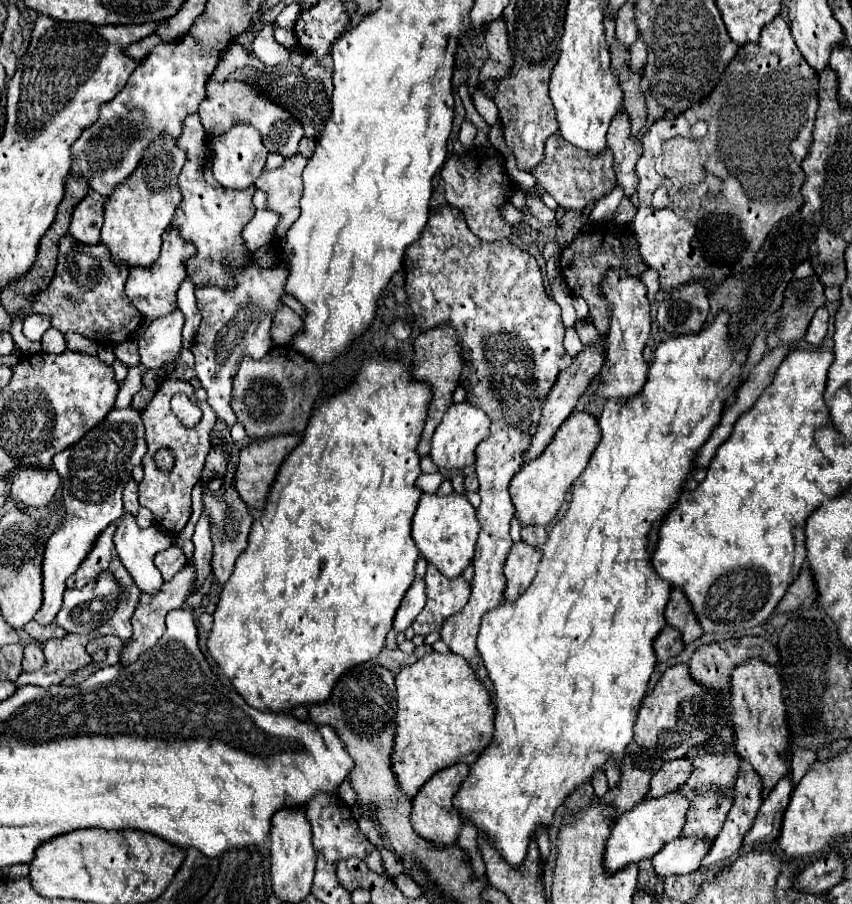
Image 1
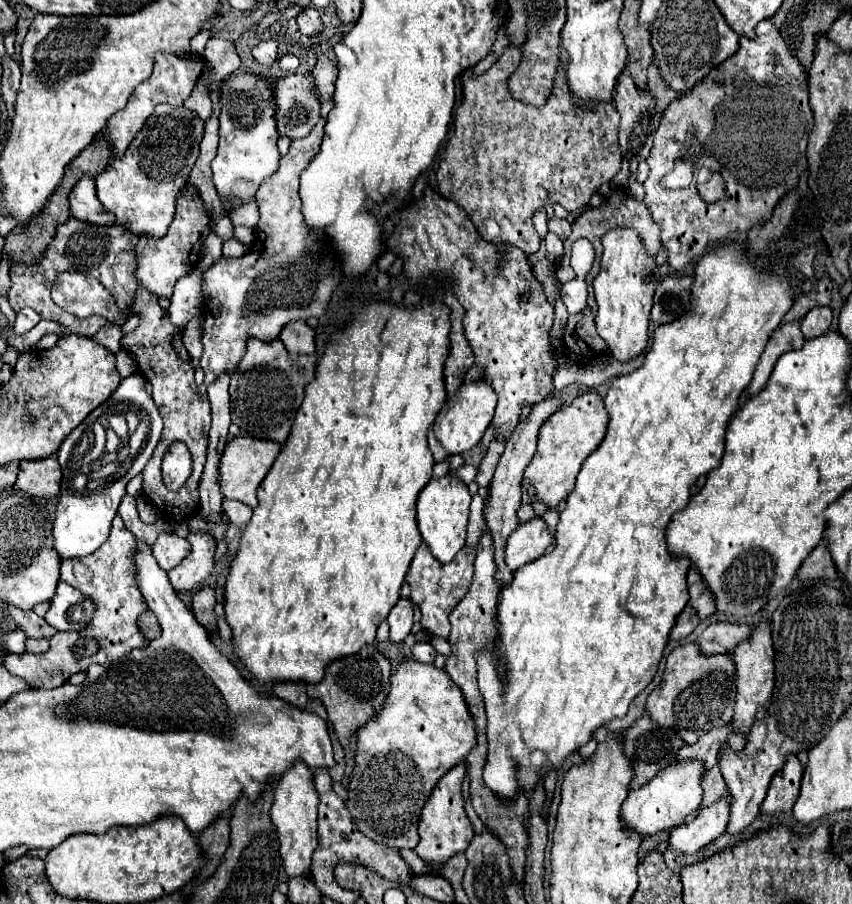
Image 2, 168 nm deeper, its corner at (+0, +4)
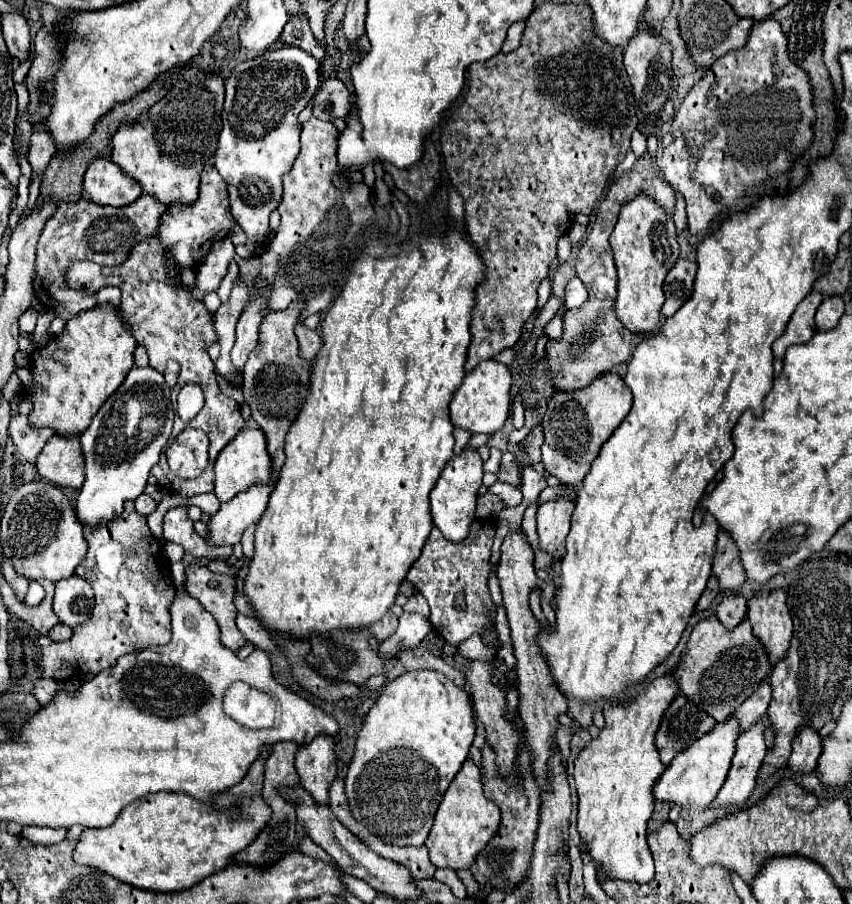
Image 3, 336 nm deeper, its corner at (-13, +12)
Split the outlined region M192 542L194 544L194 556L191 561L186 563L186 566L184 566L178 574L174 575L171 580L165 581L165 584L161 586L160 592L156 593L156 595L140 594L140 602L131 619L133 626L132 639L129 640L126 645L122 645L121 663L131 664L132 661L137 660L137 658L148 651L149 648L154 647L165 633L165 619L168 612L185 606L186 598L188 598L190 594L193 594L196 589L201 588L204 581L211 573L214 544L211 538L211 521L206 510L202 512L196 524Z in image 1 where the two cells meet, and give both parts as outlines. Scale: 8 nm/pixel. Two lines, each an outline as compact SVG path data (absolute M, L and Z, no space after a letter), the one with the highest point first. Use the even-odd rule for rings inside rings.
M203 511L192 536L194 553L191 561L196 567L197 583L195 589L201 588L211 573L213 556L213 540L211 538L211 521L207 511Z
M189 561L171 580L165 581L165 584L161 586L160 592L156 593L156 595L140 594L140 602L131 619L133 626L132 639L129 640L126 645L122 645L121 663L131 664L132 661L137 660L141 654L144 654L149 648L157 644L158 640L160 640L165 633L165 619L168 612L185 606L186 598L196 590L196 583L196 567L192 561Z

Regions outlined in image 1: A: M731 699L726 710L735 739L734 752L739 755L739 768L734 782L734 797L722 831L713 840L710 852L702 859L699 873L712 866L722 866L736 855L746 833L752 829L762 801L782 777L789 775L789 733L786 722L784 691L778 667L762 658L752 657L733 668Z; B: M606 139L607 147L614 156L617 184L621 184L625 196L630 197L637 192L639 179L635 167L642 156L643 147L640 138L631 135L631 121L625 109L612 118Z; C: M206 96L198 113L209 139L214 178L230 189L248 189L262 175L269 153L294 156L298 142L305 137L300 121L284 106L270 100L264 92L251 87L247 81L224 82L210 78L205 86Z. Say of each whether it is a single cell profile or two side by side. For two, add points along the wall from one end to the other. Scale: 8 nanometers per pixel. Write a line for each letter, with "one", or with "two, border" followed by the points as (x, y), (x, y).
A: two, border (739, 757), (741, 756), (753, 767), (753, 770), (761, 780), (762, 793), (765, 796)
B: one
C: two, border (210, 138), (222, 133), (238, 121), (245, 121), (259, 133), (263, 144), (269, 152)

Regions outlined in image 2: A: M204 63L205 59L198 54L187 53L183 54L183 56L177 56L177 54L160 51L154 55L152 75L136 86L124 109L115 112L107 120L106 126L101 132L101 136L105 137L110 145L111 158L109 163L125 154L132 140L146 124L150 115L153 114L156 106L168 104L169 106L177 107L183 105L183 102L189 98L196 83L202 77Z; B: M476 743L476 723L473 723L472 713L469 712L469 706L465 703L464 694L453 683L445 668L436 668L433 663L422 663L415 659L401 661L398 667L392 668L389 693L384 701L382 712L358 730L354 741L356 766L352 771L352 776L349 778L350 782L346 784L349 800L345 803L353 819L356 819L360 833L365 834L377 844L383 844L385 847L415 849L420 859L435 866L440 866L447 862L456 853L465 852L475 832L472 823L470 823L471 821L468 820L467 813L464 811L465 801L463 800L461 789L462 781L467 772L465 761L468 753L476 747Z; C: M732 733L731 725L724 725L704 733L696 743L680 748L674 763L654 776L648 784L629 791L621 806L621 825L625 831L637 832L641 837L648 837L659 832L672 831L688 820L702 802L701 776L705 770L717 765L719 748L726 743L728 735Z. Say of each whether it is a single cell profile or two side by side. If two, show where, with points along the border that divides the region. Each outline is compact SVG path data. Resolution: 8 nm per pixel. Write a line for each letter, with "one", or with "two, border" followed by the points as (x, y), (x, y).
A: one
B: two, border (464, 763), (454, 765), (433, 786), (426, 798), (417, 820), (418, 840), (415, 848)
C: two, border (674, 762), (697, 759), (706, 769)

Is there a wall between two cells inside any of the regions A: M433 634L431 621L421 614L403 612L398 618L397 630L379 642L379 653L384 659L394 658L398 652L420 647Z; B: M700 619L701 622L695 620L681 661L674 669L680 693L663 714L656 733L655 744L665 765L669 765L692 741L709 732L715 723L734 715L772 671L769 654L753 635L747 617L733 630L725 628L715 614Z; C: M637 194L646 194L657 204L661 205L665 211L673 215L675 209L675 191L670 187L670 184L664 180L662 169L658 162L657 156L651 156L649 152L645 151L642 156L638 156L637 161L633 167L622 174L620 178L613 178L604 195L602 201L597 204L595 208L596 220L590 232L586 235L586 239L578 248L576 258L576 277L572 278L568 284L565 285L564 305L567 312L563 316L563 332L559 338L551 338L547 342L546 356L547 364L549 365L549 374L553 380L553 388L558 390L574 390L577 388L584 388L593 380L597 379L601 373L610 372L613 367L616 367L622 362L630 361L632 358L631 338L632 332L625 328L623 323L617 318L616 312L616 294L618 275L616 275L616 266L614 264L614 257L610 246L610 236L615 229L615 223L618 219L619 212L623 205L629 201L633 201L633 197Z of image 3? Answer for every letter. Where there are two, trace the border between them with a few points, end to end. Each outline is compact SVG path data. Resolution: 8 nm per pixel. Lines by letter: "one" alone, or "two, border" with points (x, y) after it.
A: one
B: two, border (680, 693), (683, 692), (716, 722)
C: two, border (575, 277), (584, 285), (587, 297), (579, 307), (567, 309)

